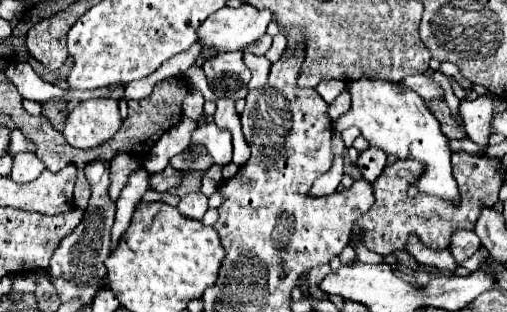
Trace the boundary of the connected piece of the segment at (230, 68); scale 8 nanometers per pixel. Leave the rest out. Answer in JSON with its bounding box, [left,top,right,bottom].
[203,51,249,101]

